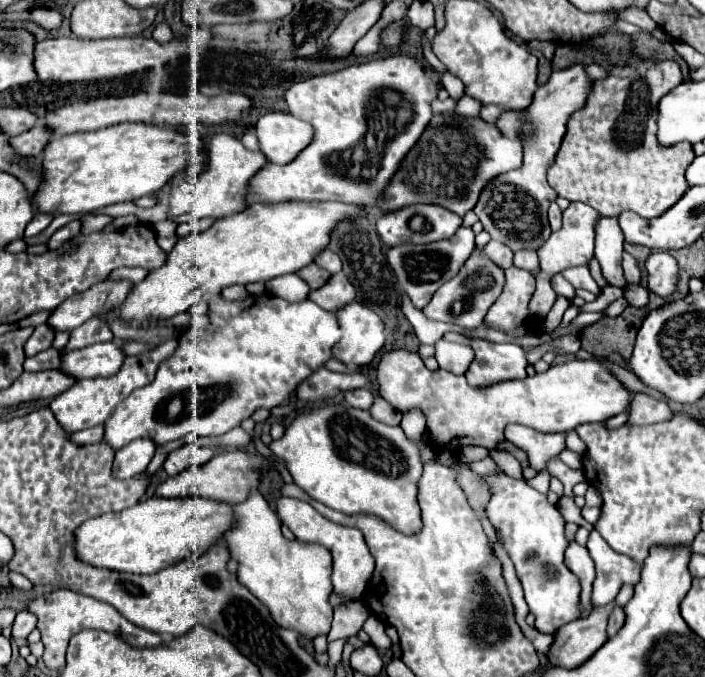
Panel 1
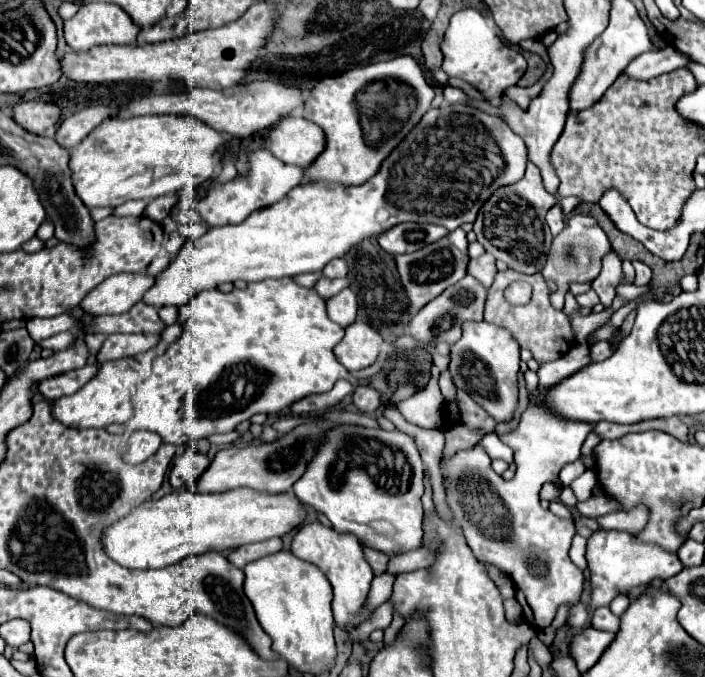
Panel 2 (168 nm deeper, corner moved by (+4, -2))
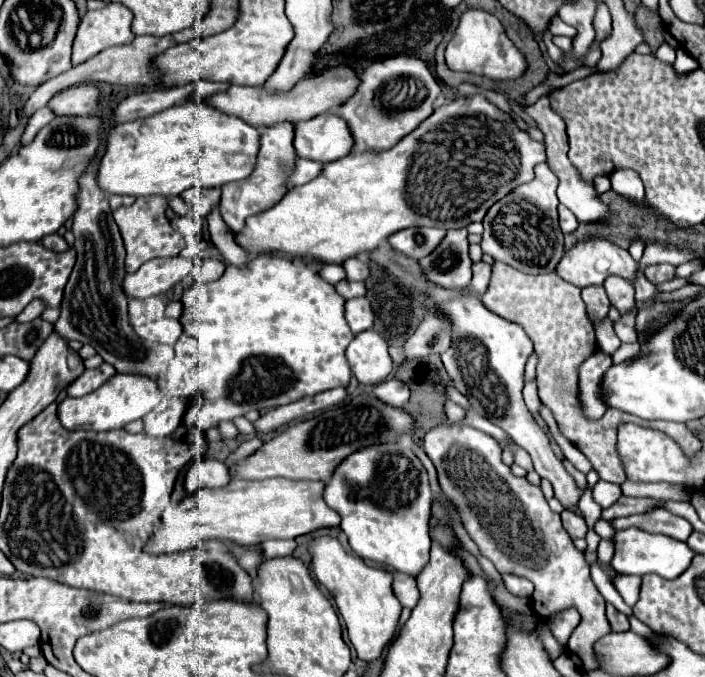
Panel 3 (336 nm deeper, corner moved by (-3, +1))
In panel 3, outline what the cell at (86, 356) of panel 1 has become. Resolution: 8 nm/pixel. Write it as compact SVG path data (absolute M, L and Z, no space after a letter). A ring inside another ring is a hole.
M161 318L161 320L155 320L155 322L149 322L141 328L135 328L135 334L141 338L141 340L147 340L147 342L161 342L161 344L175 344L179 334L181 334L181 324L173 318Z

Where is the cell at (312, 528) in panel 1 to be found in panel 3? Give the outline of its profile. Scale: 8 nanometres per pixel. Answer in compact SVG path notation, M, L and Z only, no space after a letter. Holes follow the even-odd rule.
M317 536L309 542L309 554L313 572L335 600L345 624L351 644L361 660L375 660L383 654L383 648L391 642L401 614L401 604L391 590L393 576L385 570L369 568L359 556L347 554L341 542L333 536Z

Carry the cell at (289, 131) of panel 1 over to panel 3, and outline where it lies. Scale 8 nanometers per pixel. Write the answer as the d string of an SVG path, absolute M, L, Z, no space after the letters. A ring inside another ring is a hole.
M327 112L295 124L295 152L299 158L311 158L327 164L351 152L353 140L343 118Z

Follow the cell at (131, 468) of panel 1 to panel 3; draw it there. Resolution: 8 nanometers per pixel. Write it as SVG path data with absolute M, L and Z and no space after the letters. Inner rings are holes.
M163 400L157 408L153 408L145 418L143 418L143 434L153 436L153 438L165 438L171 436L179 420L183 416L183 400Z

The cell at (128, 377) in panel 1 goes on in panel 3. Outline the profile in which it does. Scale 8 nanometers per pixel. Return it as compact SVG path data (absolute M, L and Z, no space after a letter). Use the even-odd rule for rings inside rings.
M115 374L111 380L101 384L91 394L79 398L65 398L59 404L59 420L67 430L87 428L87 430L115 430L123 428L125 424L143 418L155 404L161 400L155 382L147 376L137 374Z

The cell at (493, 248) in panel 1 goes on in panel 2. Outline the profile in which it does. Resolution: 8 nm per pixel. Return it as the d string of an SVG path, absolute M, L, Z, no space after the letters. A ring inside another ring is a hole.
M484 253L478 259L470 259L468 273L488 289L492 285L492 281L494 281L494 275L496 275L496 259L492 255L488 255L488 253Z

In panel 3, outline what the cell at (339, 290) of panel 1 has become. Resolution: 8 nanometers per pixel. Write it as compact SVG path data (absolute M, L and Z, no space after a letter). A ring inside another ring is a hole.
M365 296L351 298L345 302L345 320L347 320L349 328L353 330L353 334L369 330L373 326L373 318L375 316L371 312L371 304Z

